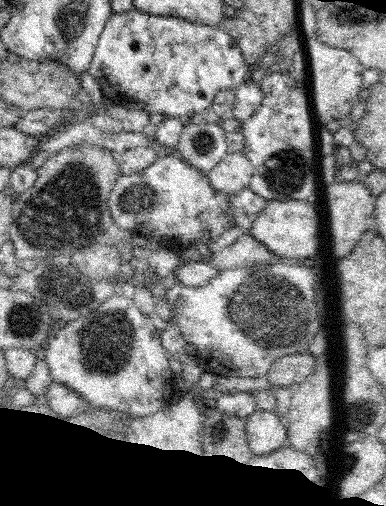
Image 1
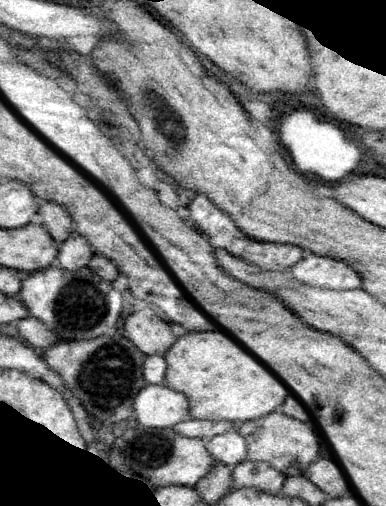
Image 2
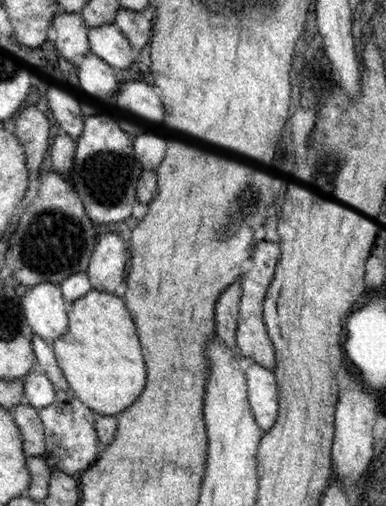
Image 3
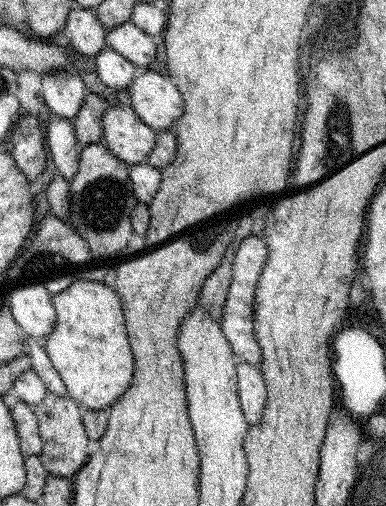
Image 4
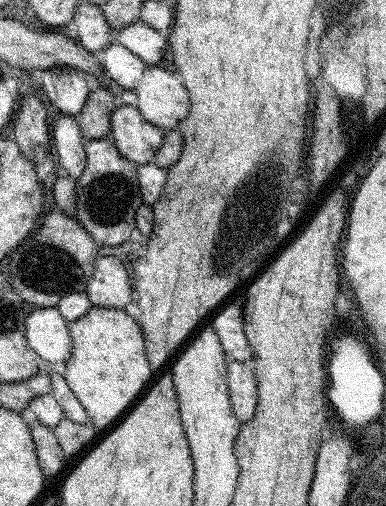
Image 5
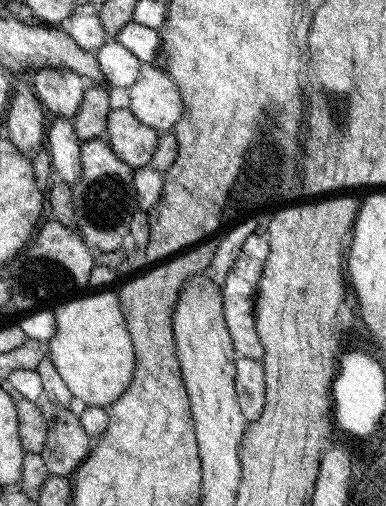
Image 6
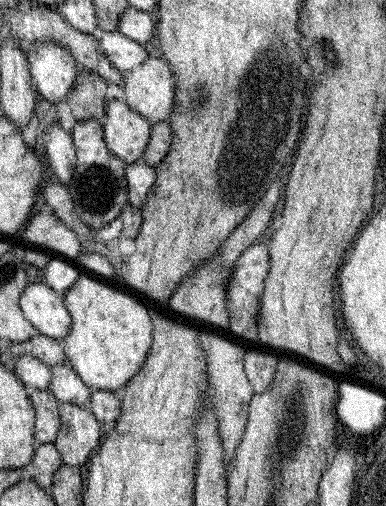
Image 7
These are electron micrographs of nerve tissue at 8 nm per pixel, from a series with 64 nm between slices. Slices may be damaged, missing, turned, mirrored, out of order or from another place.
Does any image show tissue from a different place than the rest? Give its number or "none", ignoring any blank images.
1

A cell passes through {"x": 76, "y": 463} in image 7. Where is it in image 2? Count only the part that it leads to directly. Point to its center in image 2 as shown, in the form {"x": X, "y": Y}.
{"x": 288, "y": 444}

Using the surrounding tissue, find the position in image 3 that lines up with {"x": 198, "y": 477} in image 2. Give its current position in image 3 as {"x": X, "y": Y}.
{"x": 1, "y": 379}

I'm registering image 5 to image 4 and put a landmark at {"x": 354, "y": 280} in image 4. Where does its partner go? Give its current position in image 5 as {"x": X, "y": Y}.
{"x": 343, "y": 278}

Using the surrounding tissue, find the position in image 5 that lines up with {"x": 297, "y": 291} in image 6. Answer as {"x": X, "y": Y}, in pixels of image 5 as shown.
{"x": 287, "y": 293}

